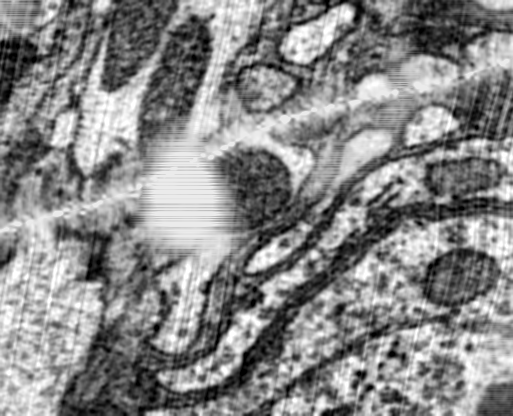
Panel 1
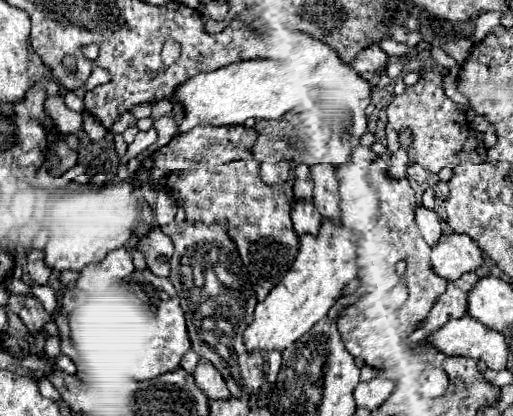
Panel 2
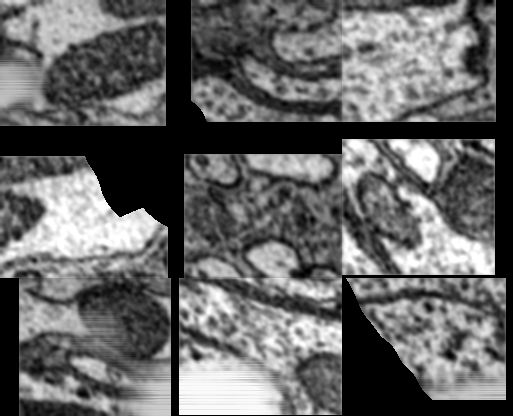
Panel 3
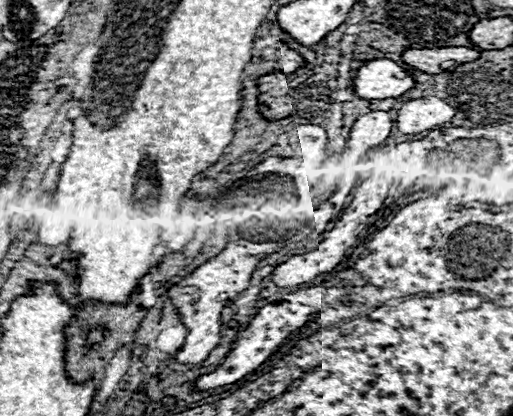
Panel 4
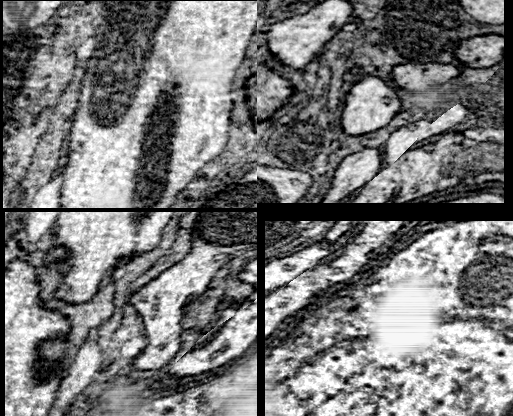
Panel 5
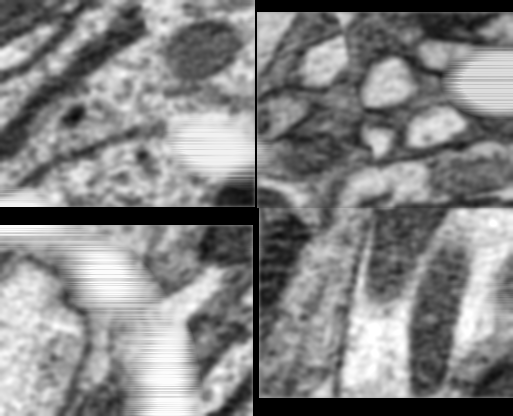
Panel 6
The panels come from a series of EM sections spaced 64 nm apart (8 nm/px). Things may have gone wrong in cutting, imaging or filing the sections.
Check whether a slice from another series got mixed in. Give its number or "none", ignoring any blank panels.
2

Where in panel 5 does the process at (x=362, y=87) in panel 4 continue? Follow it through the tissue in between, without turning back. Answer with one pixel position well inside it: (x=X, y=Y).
(x=370, y=105)

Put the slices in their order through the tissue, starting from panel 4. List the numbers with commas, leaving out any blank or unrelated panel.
4, 5, 6, 1, 3

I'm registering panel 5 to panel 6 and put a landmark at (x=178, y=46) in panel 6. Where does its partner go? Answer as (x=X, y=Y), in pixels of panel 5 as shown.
(x=459, y=280)

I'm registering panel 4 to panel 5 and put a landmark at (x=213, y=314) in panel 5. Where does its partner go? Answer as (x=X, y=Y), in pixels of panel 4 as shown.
(x=245, y=312)

